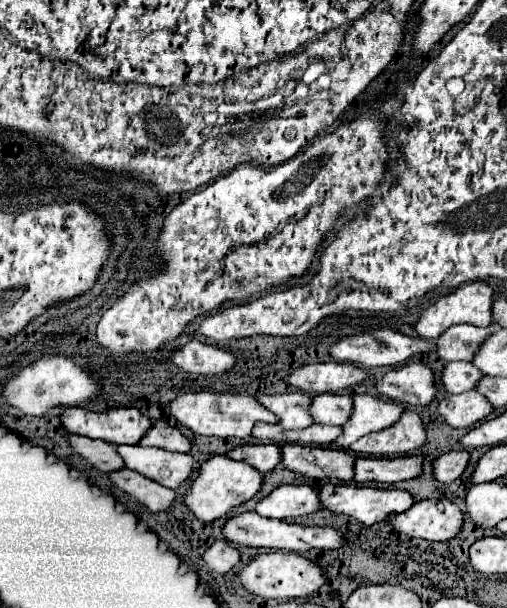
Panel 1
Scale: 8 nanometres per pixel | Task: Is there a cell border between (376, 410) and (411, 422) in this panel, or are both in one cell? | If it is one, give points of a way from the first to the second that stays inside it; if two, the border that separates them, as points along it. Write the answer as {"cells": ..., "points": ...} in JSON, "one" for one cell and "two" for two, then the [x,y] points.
{"cells":"two","points":[[349,451],[349,447],[360,440],[360,438],[371,433],[383,432],[386,428],[391,428],[399,423],[407,407]]}

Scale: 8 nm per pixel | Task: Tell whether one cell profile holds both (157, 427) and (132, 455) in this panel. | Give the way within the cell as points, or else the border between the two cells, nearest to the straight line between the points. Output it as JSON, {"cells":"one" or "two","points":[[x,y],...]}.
{"cells":"two","points":[[139,444],[143,447],[161,448],[162,450],[175,453],[190,453]]}

